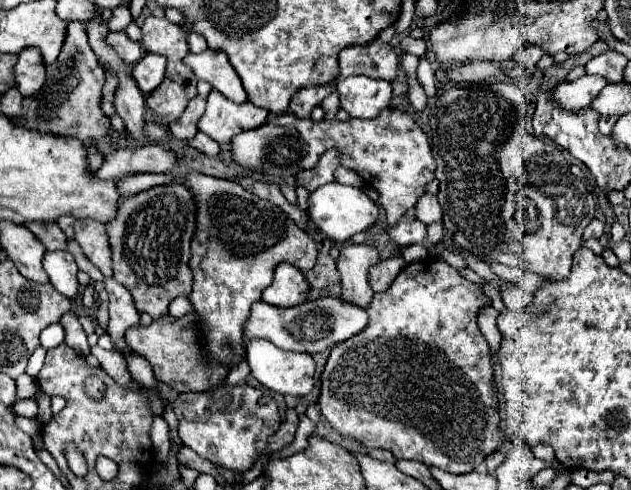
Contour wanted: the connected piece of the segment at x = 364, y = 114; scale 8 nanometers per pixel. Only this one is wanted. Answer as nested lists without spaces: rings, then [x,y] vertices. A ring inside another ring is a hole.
[[[348,76],[336,80],[340,94],[340,108],[352,118],[376,118],[390,106],[392,86],[388,80],[374,80],[368,76]]]

